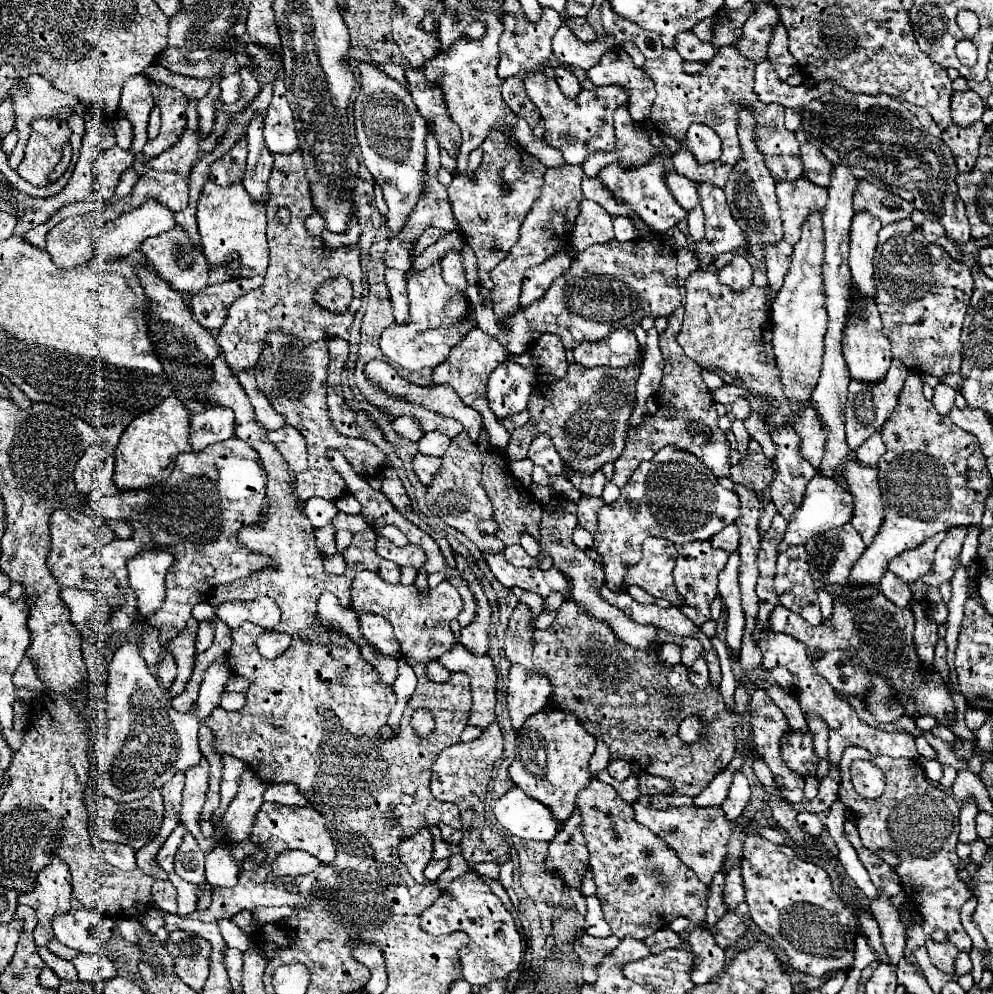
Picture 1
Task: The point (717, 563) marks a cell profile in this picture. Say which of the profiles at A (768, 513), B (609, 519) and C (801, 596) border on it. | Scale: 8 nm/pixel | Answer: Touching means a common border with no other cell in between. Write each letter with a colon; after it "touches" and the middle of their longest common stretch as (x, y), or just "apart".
A: apart
B: touches (692, 541)
C: apart

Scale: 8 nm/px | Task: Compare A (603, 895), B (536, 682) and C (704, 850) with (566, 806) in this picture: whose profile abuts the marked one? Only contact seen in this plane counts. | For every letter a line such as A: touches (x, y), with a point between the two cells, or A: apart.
A: touches (580, 791)
B: touches (529, 717)
C: apart

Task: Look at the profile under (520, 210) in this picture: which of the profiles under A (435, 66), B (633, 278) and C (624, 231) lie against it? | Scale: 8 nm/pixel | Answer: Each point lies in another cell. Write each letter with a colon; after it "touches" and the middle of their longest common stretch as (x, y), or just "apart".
A: touches (501, 132)
B: touches (484, 287)
C: apart

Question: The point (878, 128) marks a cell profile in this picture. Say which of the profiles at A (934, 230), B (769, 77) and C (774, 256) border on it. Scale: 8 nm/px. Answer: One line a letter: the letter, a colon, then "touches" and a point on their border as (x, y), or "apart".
A: touches (939, 223)
B: touches (819, 96)
C: apart

